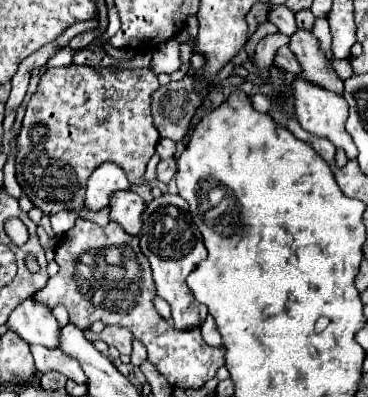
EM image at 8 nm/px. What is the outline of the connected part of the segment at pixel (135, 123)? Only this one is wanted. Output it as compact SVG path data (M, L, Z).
M67 66L47 68L41 74L37 92L31 96L25 110L23 126L23 150L16 155L16 169L22 169L25 158L25 178L17 178L25 196L41 208L47 216L61 210L77 210L85 200L85 184L91 172L103 162L119 164L127 180L135 186L145 184L145 168L155 154L159 132L151 120L151 96L159 88L157 78L147 68L115 70L115 68L91 68L91 66Z

